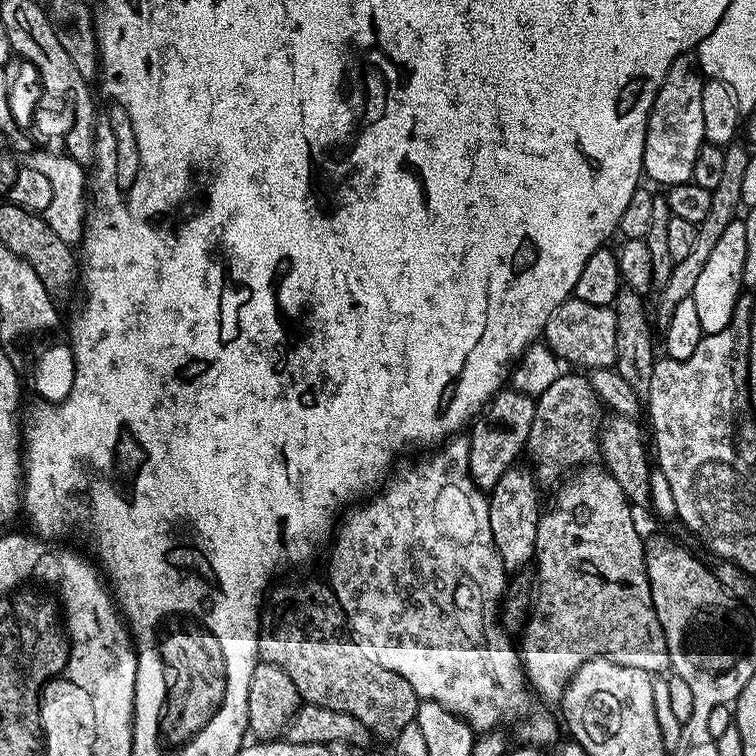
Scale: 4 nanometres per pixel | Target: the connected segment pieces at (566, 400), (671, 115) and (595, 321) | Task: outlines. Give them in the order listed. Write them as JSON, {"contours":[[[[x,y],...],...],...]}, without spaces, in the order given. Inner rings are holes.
{"contours":[[[[561,374],[541,396],[535,397],[535,401],[534,426],[530,426],[526,452],[540,467],[540,476],[563,477],[597,459],[602,403],[585,375]]],[[[691,55],[679,56],[670,66],[656,95],[652,112],[648,115],[648,129],[644,143],[644,171],[656,184],[671,186],[687,184],[694,174],[694,158],[706,142],[702,126],[702,90],[705,77]]],[[[575,296],[555,307],[544,327],[544,342],[561,361],[581,364],[584,370],[609,367],[616,359],[617,318],[610,307],[598,307],[582,302]]]]}

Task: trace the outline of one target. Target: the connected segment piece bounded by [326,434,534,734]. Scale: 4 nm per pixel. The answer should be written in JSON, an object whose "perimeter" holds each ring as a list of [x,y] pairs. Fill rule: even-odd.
{"perimeter":[[[456,434],[443,441],[435,449],[433,456],[420,460],[416,465],[408,464],[405,468],[397,467],[390,479],[379,489],[380,496],[373,495],[368,508],[356,508],[353,512],[343,513],[344,521],[339,521],[334,532],[334,543],[331,545],[332,557],[328,560],[327,583],[338,598],[344,611],[344,618],[351,635],[361,645],[366,646],[369,656],[374,657],[386,670],[394,670],[394,674],[402,674],[410,686],[414,686],[414,694],[420,700],[438,702],[450,714],[462,718],[472,728],[473,733],[483,734],[499,729],[500,724],[512,720],[515,716],[524,716],[532,708],[533,693],[526,683],[524,665],[520,663],[520,653],[503,624],[498,619],[498,609],[506,591],[506,571],[502,558],[495,549],[493,535],[490,530],[489,497],[470,478],[470,446],[468,437]]]}

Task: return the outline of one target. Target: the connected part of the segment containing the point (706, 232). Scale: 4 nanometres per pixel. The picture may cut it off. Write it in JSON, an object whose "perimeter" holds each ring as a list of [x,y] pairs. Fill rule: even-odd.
{"perimeter":[[[733,142],[724,148],[726,163],[723,177],[712,191],[712,201],[706,218],[702,218],[702,222],[697,227],[694,247],[690,249],[690,255],[687,258],[675,261],[670,280],[666,282],[664,288],[659,289],[661,321],[666,322],[670,318],[670,314],[674,314],[674,306],[678,306],[678,302],[682,302],[682,298],[692,295],[694,285],[698,283],[698,274],[702,274],[702,266],[706,262],[706,258],[710,258],[710,250],[714,250],[714,242],[718,242],[718,237],[726,230],[726,226],[730,226],[730,222],[737,219],[739,212],[736,211],[741,211],[742,178],[746,174],[750,155],[749,149],[743,143],[741,144],[740,142]]]}

